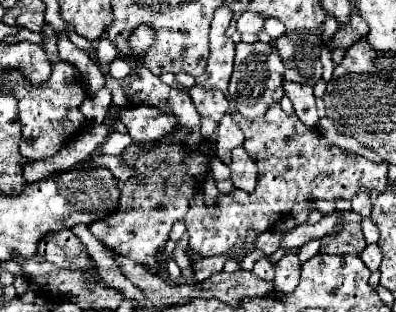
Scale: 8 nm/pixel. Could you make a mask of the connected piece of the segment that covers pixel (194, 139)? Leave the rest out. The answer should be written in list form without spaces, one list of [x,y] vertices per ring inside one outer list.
[[[133,59],[135,79],[129,87],[129,101],[133,105],[157,107],[163,113],[171,113],[177,119],[177,127],[161,137],[155,147],[143,149],[131,143],[119,157],[135,173],[127,183],[117,181],[121,191],[117,211],[89,225],[89,231],[109,249],[141,263],[147,269],[161,269],[161,251],[169,241],[169,233],[175,221],[181,221],[189,209],[189,201],[203,187],[211,159],[217,157],[215,147],[201,135],[201,115],[197,113],[191,97],[183,89],[165,85],[155,77],[139,59]]]

